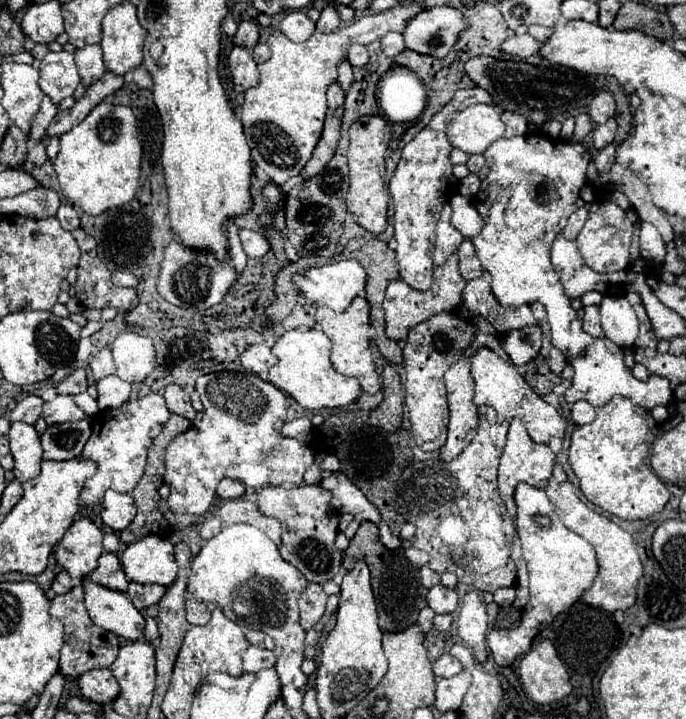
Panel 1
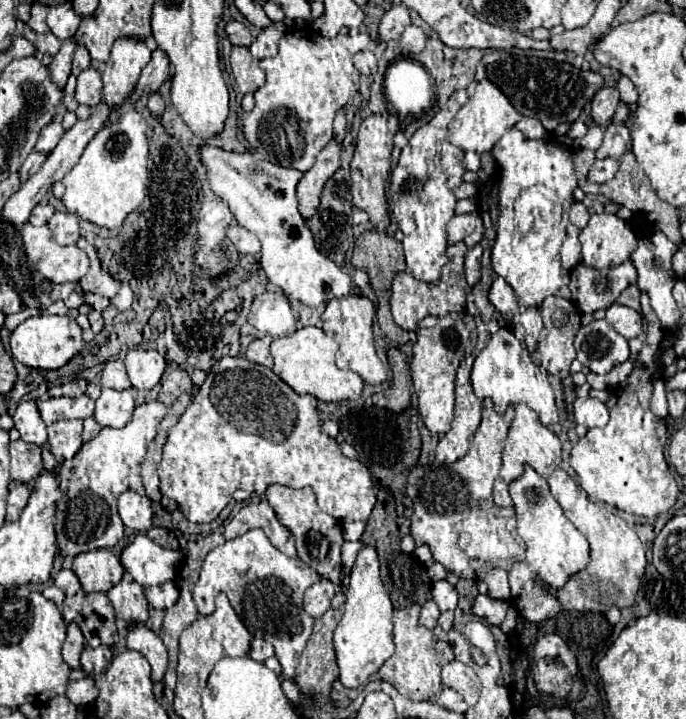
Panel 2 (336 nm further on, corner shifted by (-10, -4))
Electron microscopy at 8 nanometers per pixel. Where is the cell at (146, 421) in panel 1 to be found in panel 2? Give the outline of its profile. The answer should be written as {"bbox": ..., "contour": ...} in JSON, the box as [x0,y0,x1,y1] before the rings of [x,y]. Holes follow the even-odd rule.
{"bbox":[56,401,168,557],"contour":[[[160,401],[144,403],[134,409],[132,421],[122,429],[102,427],[100,433],[82,445],[72,463],[64,463],[58,471],[62,499],[56,509],[56,543],[62,557],[76,557],[86,551],[114,547],[122,535],[124,525],[118,517],[116,501],[128,491],[142,491],[140,463],[146,455],[146,445],[156,437],[158,423],[168,413]]]}

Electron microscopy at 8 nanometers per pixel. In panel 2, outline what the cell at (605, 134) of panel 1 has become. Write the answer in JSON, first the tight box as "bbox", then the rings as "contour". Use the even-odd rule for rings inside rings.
{"bbox":[596,123,630,159],"contour":[[[610,123],[606,127],[602,145],[596,149],[596,159],[606,159],[606,157],[618,159],[620,155],[624,155],[628,151],[628,145],[630,145],[628,127],[622,123]]]}

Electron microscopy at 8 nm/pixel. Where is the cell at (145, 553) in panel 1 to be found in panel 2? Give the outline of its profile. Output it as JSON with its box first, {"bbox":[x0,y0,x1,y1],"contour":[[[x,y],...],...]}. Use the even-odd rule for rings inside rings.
{"bbox":[120,535,182,587],"contour":[[[136,535],[136,539],[124,547],[120,561],[142,587],[162,585],[178,575],[182,551],[162,549],[148,535]]]}

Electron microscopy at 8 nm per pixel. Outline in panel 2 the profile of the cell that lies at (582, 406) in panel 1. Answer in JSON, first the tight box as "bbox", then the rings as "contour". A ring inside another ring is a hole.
{"bbox":[574,397,608,429],"contour":[[[594,397],[576,399],[574,401],[574,419],[578,425],[584,425],[588,429],[604,427],[608,423],[608,407]]]}

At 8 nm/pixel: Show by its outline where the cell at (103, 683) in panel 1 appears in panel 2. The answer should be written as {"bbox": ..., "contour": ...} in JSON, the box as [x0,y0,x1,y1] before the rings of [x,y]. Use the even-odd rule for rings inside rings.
{"bbox":[80,645,112,675],"contour":[[[100,645],[96,649],[84,649],[80,659],[86,675],[100,675],[106,669],[106,665],[110,665],[110,661],[112,661],[112,653],[106,645]]]}

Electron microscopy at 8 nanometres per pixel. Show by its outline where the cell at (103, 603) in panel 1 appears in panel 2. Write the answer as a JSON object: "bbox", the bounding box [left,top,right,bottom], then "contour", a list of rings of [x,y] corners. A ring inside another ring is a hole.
{"bbox":[128,625,168,683],"contour":[[[130,625],[128,627],[128,649],[142,653],[150,667],[152,667],[152,681],[158,683],[164,677],[166,663],[168,663],[168,653],[166,647],[162,645],[162,639],[158,633],[150,631],[146,625]]]}

